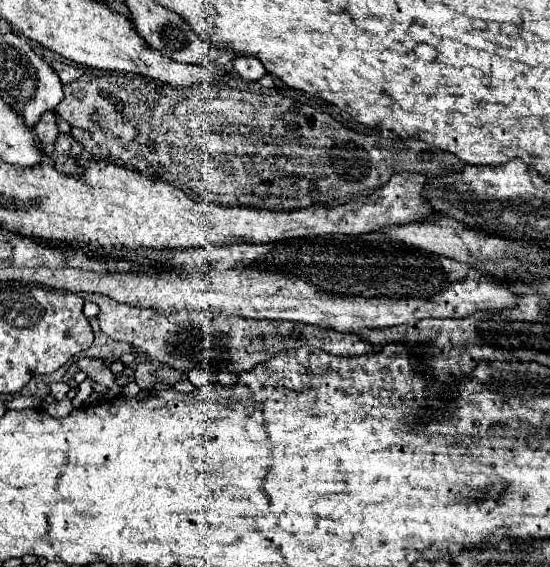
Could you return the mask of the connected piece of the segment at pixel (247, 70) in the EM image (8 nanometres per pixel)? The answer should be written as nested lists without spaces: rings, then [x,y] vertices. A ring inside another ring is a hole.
[[[236,57],[232,65],[234,65],[234,73],[242,81],[258,81],[262,75],[266,75],[264,65],[254,57]]]

